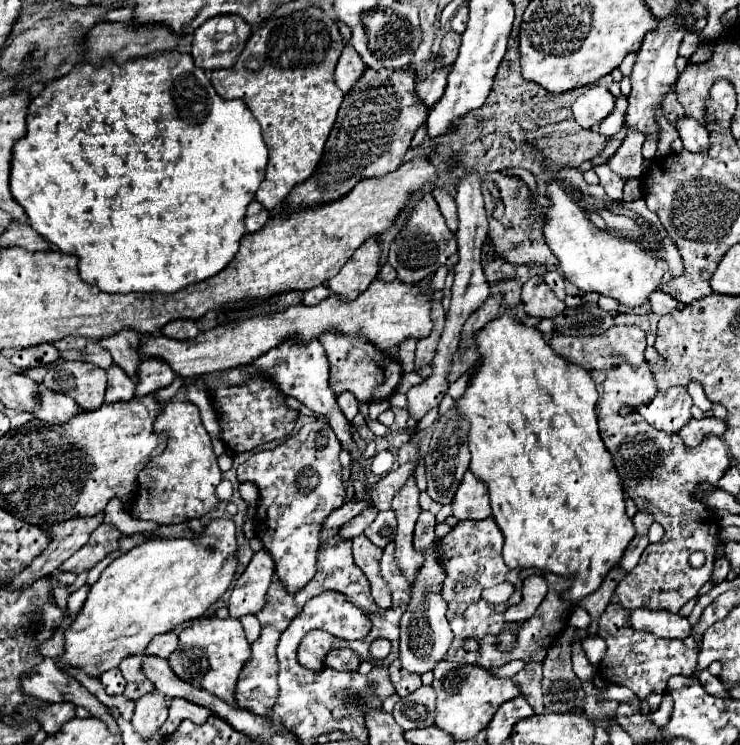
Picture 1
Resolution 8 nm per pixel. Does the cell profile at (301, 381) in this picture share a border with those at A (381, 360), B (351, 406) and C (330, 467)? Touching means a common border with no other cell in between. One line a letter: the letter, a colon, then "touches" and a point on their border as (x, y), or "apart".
A: touches (328, 366)
B: touches (342, 411)
C: touches (332, 430)

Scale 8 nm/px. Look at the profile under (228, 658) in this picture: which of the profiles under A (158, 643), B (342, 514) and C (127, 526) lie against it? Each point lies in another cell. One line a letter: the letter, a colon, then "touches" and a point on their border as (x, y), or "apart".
A: touches (176, 649)
B: apart
C: apart

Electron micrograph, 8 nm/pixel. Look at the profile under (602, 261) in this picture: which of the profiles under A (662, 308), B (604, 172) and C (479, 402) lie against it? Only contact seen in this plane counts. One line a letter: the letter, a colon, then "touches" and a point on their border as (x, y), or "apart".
A: touches (650, 294)
B: touches (607, 194)
C: apart

